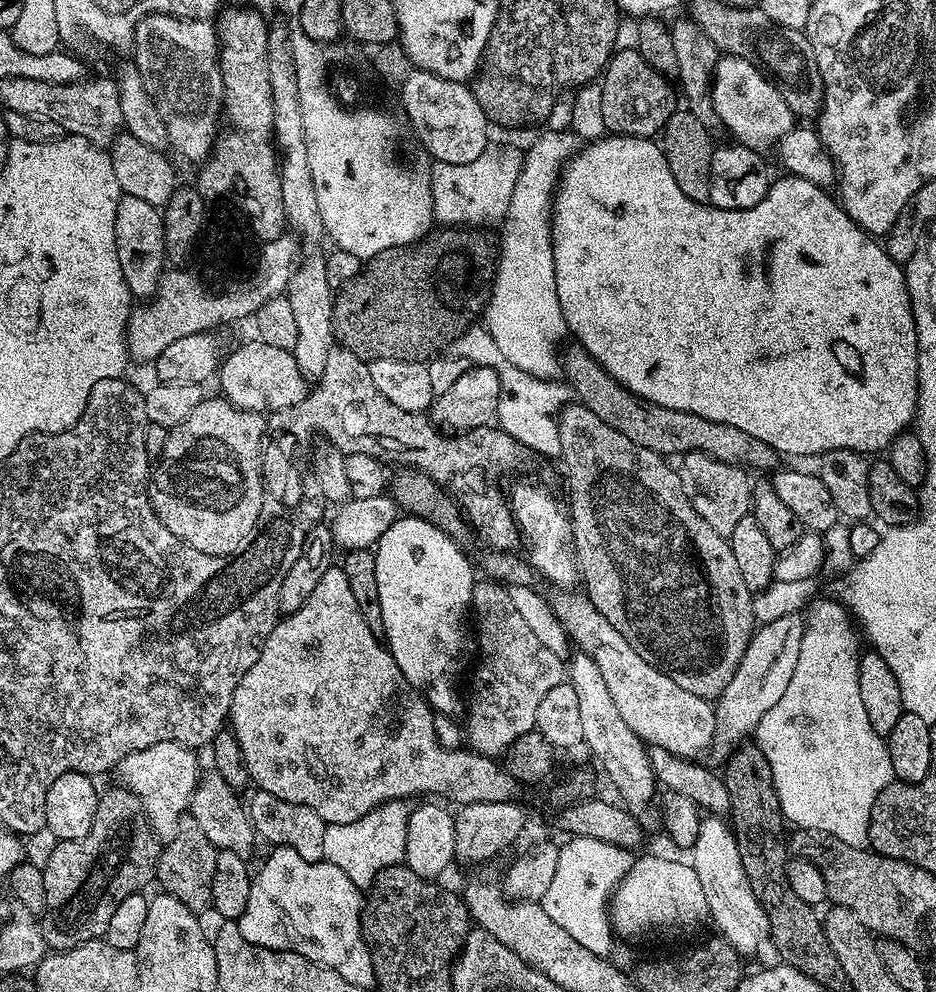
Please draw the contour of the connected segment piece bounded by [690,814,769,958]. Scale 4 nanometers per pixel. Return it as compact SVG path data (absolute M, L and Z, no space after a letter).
M705 815L701 819L690 855L692 869L698 874L698 882L702 882L702 891L706 894L711 923L716 923L720 931L717 933L741 957L754 955L769 939L768 919L758 898L754 898L754 890L750 890L750 882L742 870L742 858L738 858L738 846L731 827L719 816Z

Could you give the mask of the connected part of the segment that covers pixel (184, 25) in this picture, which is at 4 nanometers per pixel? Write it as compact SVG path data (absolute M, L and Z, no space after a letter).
M151 12L149 16L143 16L141 20L136 23L136 27L132 29L131 43L136 44L136 57L134 63L142 82L146 86L146 90L150 94L150 98L154 102L154 106L158 106L158 114L162 114L162 122L166 122L166 134L168 135L168 142L172 150L176 150L180 156L185 156L188 160L200 160L204 162L213 155L214 145L218 139L218 132L216 133L216 123L222 120L222 101L224 99L224 83L222 82L222 74L220 73L220 53L218 51L218 41L216 38L216 25L211 19L206 20L186 20L183 16L171 16L165 12Z

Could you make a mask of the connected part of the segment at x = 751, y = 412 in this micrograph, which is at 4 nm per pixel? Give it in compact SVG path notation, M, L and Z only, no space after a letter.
M608 134L608 135L605 135L605 137L606 137L606 138L605 138L605 140L596 140L596 141L594 141L594 142L593 142L593 144L588 144L588 145L586 145L586 146L585 146L585 148L584 148L584 145L583 145L583 147L581 147L581 148L580 148L580 149L579 149L579 151L577 151L577 152L576 152L576 153L575 153L575 155L573 155L573 157L572 157L572 159L571 159L571 160L569 160L569 161L567 161L567 163L565 163L565 165L564 165L564 167L563 167L563 169L562 169L562 171L561 171L561 174L560 174L560 179L559 179L559 181L558 181L558 187L557 187L557 189L556 189L556 191L555 191L555 193L554 193L554 199L553 199L553 202L552 202L552 218L551 218L551 221L550 221L550 223L551 223L551 226L552 226L552 253L553 253L553 254L554 254L554 266L555 266L555 267L556 267L556 289L557 289L557 290L558 290L558 302L559 302L559 303L560 303L560 305L561 305L561 306L562 306L562 314L563 314L563 315L564 315L564 322L565 322L565 325L566 325L566 328L567 328L567 331L568 331L568 332L569 332L569 333L571 333L571 335L572 335L572 332L573 332L573 334L574 334L574 335L576 335L576 336L573 336L573 337L574 337L574 340L575 340L575 343L577 343L577 344L580 344L580 345L582 345L582 346L583 346L583 347L584 347L584 349L585 349L585 350L586 350L586 351L587 351L587 352L589 352L589 353L590 353L590 354L591 354L591 355L592 355L592 356L593 356L593 358L595 358L595 360L597 360L597 361L598 361L598 363L600 363L600 364L601 364L601 365L602 365L602 366L603 366L603 367L604 367L604 368L605 368L605 369L606 369L606 371L608 371L608 373L610 373L610 375L612 375L612 376L613 376L613 378L614 378L614 379L616 379L616 381L618 381L618 383L620 383L620 384L621 384L621 385L622 385L622 386L623 386L623 388L629 388L629 389L630 389L630 390L631 390L631 391L632 391L632 392L633 392L633 394L634 394L634 395L635 395L635 396L640 396L640 397L641 397L641 398L642 398L642 399L643 399L643 400L649 400L649 401L650 401L650 402L654 402L654 403L655 403L655 404L657 404L657 405L658 405L658 406L666 406L666 407L667 407L667 408L669 408L669 409L670 409L670 410L682 410L682 411L683 411L683 412L689 412L689 413L690 413L690 414L698 414L698 415L699 415L699 416L701 416L701 417L702 417L702 418L710 418L710 419L711 419L711 420L713 420L713 421L714 421L714 422L726 422L726 426L738 426L738 430L746 430L746 434L754 434L754 438L762 438L762 442L766 442L766 443L767 443L767 444L769 444L769 446L770 446L770 447L771 447L771 448L772 448L772 449L774 449L774 451L776 451L776 452L777 452L777 453L778 453L778 454L784 454L784 452L809 452L809 454L810 454L810 455L812 455L812 456L813 456L813 458L819 458L819 457L821 457L821 456L823 456L823 455L825 455L825 454L840 454L840 453L843 453L843 452L845 452L845 453L848 453L848 454L869 454L869 453L868 453L868 452L876 452L876 451L878 451L878 450L879 450L879 448L880 448L880 451L881 451L881 450L884 450L884 449L887 449L887 447L888 447L888 445L889 445L889 444L891 444L891 443L892 443L892 440L893 440L893 438L894 438L894 437L895 437L895 436L899 436L899 435L900 435L900 433L901 433L901 432L903 432L903 431L905 431L905 429L907 429L907 428L908 428L908 427L909 427L909 425L911 425L911 424L912 424L912 423L913 423L913 421L915 421L915 419L916 419L916 399L917 399L917 398L918 398L918 346L917 346L917 345L916 345L916 323L915 323L915 322L914 322L914 314L913 314L913 313L912 313L912 299L911 299L911 298L910 298L910 294L909 294L909 293L908 293L908 278L907 278L907 275L906 275L906 272L905 272L905 269L904 269L904 268L903 268L903 267L900 267L900 266L898 266L898 265L897 265L897 264L895 264L895 262L894 262L894 261L892 261L892 260L890 260L890 259L889 259L889 258L888 258L888 255L887 255L887 254L886 254L886 250L885 250L885 249L884 249L884 246L883 246L883 243L880 243L880 242L877 242L877 241L876 241L876 240L875 240L875 239L873 239L873 237L871 237L871 236L869 236L869 235L868 235L868 233L867 233L867 232L864 232L864 231L862 231L862 229L861 229L861 228L860 228L860 227L858 227L858 225L856 225L856 224L855 224L855 222L853 222L853 221L852 221L852 219L851 219L851 218L850 218L850 217L848 217L848 216L847 216L847 214L845 214L845 213L844 213L844 209L843 209L843 208L841 208L841 207L840 207L840 205L839 205L839 203L837 203L837 201L836 201L836 200L835 200L835 199L833 199L833 197L832 197L832 200L831 200L831 198L830 198L830 197L828 197L828 196L827 196L827 194L826 194L826 193L824 193L824 192L827 192L827 191L825 191L825 189L824 189L824 188L823 188L823 187L821 187L821 185L819 185L819 184L815 184L815 183L814 183L814 182L810 182L810 181L809 181L809 180L804 180L804 179L803 179L803 178L802 178L802 177L800 177L800 176L794 176L794 175L791 175L791 174L788 174L788 175L785 175L785 176L784 176L784 177L783 177L783 178L784 178L784 179L785 179L785 180L780 180L780 181L778 181L778 182L777 182L777 184L776 184L776 181L775 181L775 183L773 183L773 184L772 184L772 185L771 185L771 187L769 187L769 189L768 189L768 193L767 193L767 194L766 194L766 198L762 198L762 202L758 202L758 206L754 206L754 207L753 207L753 208L743 208L743 209L742 209L742 210L730 210L730 209L729 209L729 208L714 208L714 207L711 207L711 206L709 206L709 205L708 205L708 204L699 204L699 203L698 203L698 202L694 202L694 201L693 201L693 200L689 200L689 198L688 198L688 196L687 196L687 195L686 195L686 194L682 194L682 190L681 190L681 189L680 189L680 187L678 187L678 182L674 182L674 174L670 174L670 166L669 166L669 165L668 165L668 163L667 163L667 162L666 162L666 158L665 158L665 157L664 157L664 149L663 149L663 147L661 147L661 145L660 145L660 144L659 144L659 143L657 143L657 141L656 141L656 140L655 140L655 139L652 139L652 138L645 138L645 137L643 137L643 136L618 136L618 135L615 135L615 134Z

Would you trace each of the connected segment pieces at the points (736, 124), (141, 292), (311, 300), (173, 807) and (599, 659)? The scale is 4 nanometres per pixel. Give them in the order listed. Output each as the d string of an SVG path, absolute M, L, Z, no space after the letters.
M721 55L711 73L711 97L721 123L736 135L735 139L745 148L764 150L767 144L775 145L792 131L794 117L790 106L778 94L771 80L737 56Z
M121 195L114 218L114 238L118 262L133 297L151 298L160 286L160 277L166 268L164 226L161 209L150 206L142 198Z
M312 248L308 252L308 256L312 260L301 259L297 263L296 272L288 284L286 295L291 309L294 310L295 323L298 325L298 340L294 349L295 358L309 377L320 378L326 370L326 354L330 354L330 350L334 347L332 334L334 290L326 278L326 262L321 258L322 252Z
M158 742L158 746L130 754L118 766L119 772L119 783L129 788L142 802L148 816L148 827L161 841L172 840L174 834L178 834L180 817L189 811L192 795L196 792L196 785L202 775L197 753L183 744Z
M560 590L550 603L557 618L564 626L565 632L573 641L580 643L579 651L589 656L602 672L606 682L606 690L610 690L610 698L614 698L614 707L622 714L622 722L634 730L645 745L657 744L683 758L699 757L700 751L711 745L716 735L716 713L713 705L700 696L690 694L690 690L682 690L666 674L662 674L646 658L642 658L598 614L594 602L580 590Z

